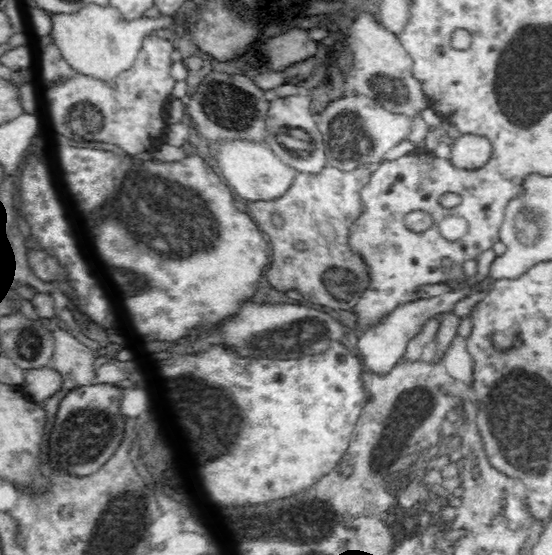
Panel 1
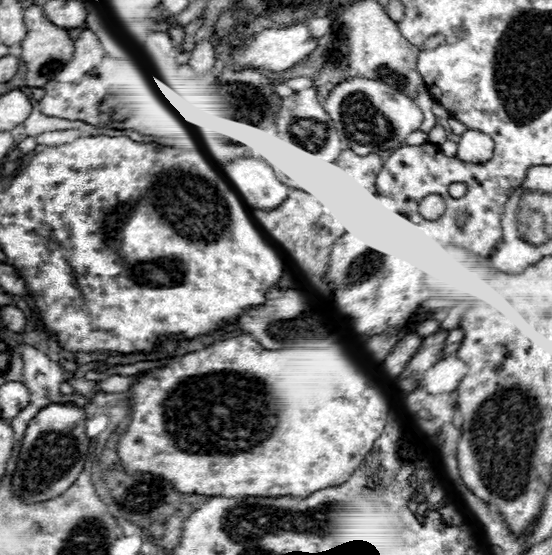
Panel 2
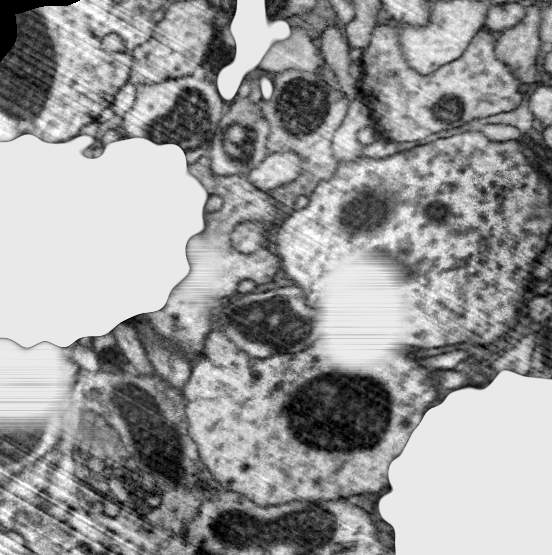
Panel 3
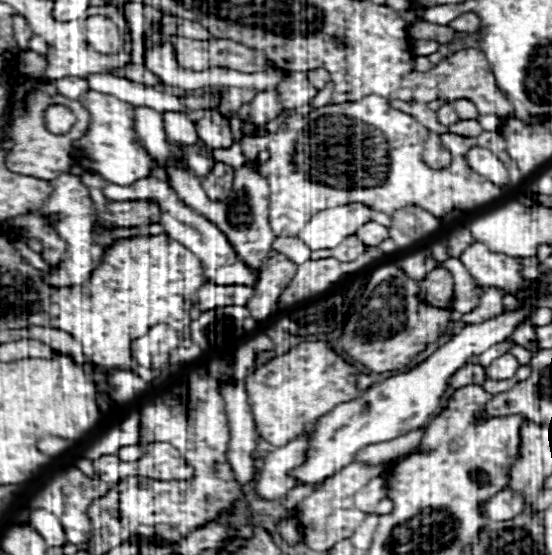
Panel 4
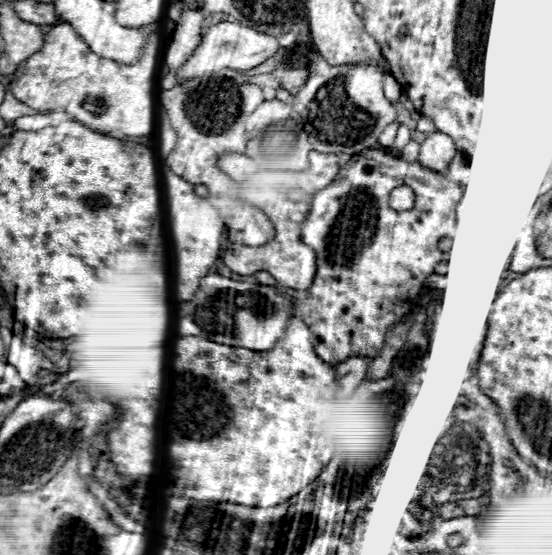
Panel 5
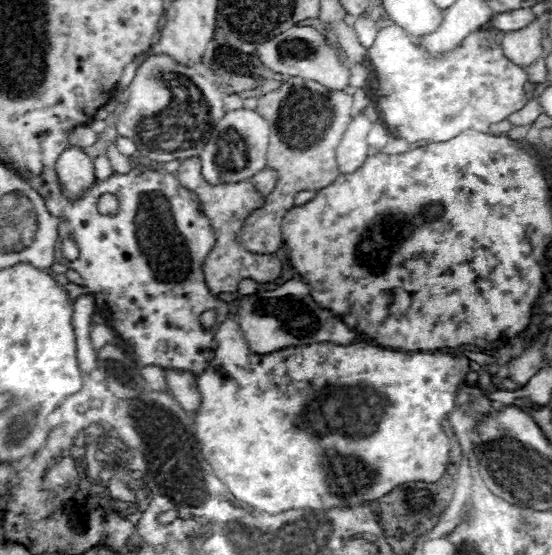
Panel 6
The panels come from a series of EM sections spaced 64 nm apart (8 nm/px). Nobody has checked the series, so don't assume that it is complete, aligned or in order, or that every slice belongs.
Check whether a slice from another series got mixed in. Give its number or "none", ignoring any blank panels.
4

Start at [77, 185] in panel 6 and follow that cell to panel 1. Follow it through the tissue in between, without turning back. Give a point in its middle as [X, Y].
[469, 151]

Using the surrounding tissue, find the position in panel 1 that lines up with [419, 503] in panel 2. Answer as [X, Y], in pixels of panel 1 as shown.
[389, 510]

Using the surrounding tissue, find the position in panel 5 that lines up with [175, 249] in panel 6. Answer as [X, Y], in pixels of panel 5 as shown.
[338, 241]

